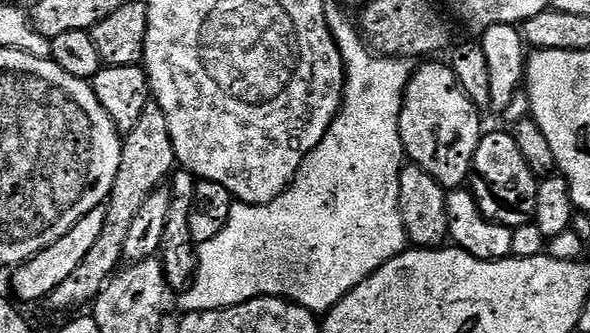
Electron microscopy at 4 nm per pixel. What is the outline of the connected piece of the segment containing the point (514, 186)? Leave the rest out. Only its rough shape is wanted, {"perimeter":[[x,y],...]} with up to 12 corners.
{"perimeter":[[507,130],[481,134],[470,190],[490,222],[533,222],[538,176]]}

